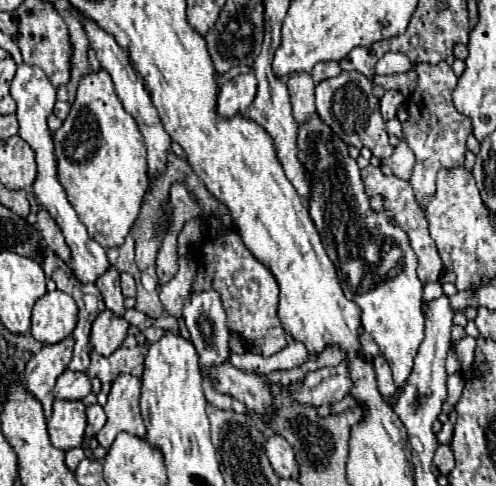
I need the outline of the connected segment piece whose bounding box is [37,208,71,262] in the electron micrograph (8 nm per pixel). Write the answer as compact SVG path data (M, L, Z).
M43 208L37 212L37 228L41 230L47 246L49 246L63 262L71 262L71 250L69 250L69 246L65 244L63 234L61 234L57 222L55 222L55 220L49 216L49 212L43 210Z

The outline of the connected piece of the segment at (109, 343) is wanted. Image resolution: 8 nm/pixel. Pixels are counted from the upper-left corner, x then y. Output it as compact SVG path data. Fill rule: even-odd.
M103 310L93 322L91 330L91 346L95 352L109 356L113 354L127 336L129 322L125 318L113 318L109 310Z

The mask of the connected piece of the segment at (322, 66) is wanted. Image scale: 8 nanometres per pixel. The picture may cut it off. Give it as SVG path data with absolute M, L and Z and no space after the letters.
M319 62L317 66L313 66L311 70L311 76L313 76L313 82L319 84L321 80L327 80L327 78L333 78L341 72L339 64L337 62Z

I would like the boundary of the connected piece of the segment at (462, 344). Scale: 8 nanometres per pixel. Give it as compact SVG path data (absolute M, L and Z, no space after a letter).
M466 336L466 338L452 344L453 348L455 348L455 352L459 355L458 360L462 371L472 366L476 344L476 339L471 336Z

